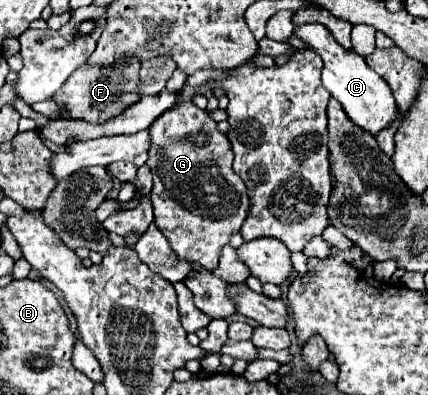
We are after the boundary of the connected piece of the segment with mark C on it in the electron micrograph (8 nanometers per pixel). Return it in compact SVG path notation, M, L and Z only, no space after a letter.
M305 24L305 26L297 26L295 34L307 42L307 46L311 50L315 50L321 60L323 60L323 86L329 90L331 96L335 96L345 114L349 116L349 120L353 124L357 124L361 130L377 136L377 132L385 130L387 126L391 126L399 112L397 112L397 102L391 94L391 88L385 84L385 80L381 76L377 76L367 62L355 54L355 52L347 52L345 48L341 48L335 38L331 36L331 32L321 26L321 24Z

